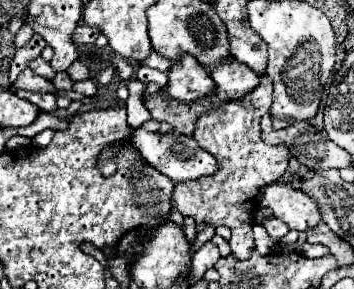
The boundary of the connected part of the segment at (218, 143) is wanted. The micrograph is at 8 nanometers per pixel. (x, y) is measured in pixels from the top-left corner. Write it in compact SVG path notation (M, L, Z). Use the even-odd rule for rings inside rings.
M269 74L259 76L257 88L247 92L239 100L227 100L221 106L209 108L199 114L195 122L195 142L217 158L217 172L193 182L179 182L173 190L173 204L183 216L195 218L197 224L229 226L233 236L229 240L231 252L239 258L247 258L253 250L253 234L249 214L255 210L255 196L261 186L281 178L289 164L289 148L285 144L265 144L261 138L259 120L271 108L273 84Z

